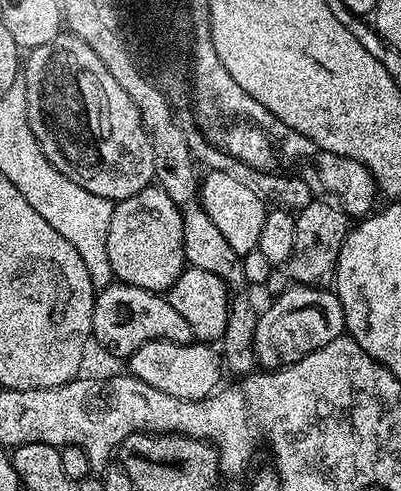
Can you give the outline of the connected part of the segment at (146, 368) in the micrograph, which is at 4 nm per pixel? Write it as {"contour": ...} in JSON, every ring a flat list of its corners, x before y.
{"contour":[[151,340,146,342,146,346,138,346,138,350,134,350,134,354,127,357,126,368,131,375,154,386,154,390,162,390,174,398,183,400,205,400,222,384,222,356,208,342,179,344,169,340]]}

